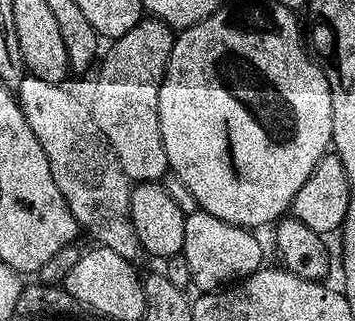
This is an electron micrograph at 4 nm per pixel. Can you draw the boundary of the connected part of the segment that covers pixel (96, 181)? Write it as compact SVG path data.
M29 73L24 75L16 88L21 112L24 113L25 121L31 126L32 133L35 134L41 148L44 149L52 179L79 226L85 232L87 230L101 246L112 249L114 253L119 253L120 257L130 262L137 262L143 250L130 217L132 181L122 170L115 151L108 145L107 138L96 125L89 104L64 88L65 86L61 84L46 82Z

